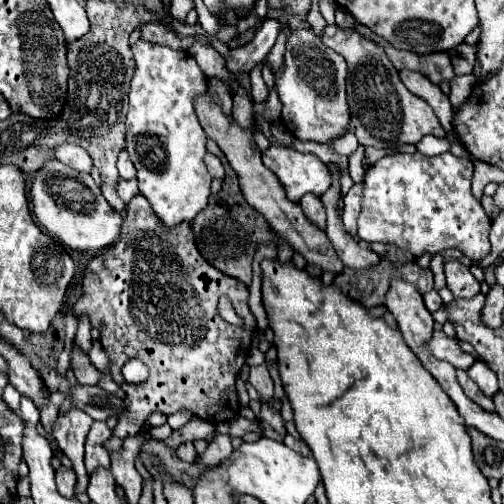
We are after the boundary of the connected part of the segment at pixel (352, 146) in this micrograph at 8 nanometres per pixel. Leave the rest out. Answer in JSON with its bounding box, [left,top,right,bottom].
[331,132,359,156]

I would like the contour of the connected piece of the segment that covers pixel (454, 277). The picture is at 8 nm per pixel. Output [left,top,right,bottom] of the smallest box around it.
[445,260,479,300]

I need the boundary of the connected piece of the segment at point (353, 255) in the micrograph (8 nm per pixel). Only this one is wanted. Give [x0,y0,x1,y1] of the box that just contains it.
[321,164,379,268]

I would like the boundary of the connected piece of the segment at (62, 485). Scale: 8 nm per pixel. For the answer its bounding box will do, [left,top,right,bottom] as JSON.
[55,466,75,498]

